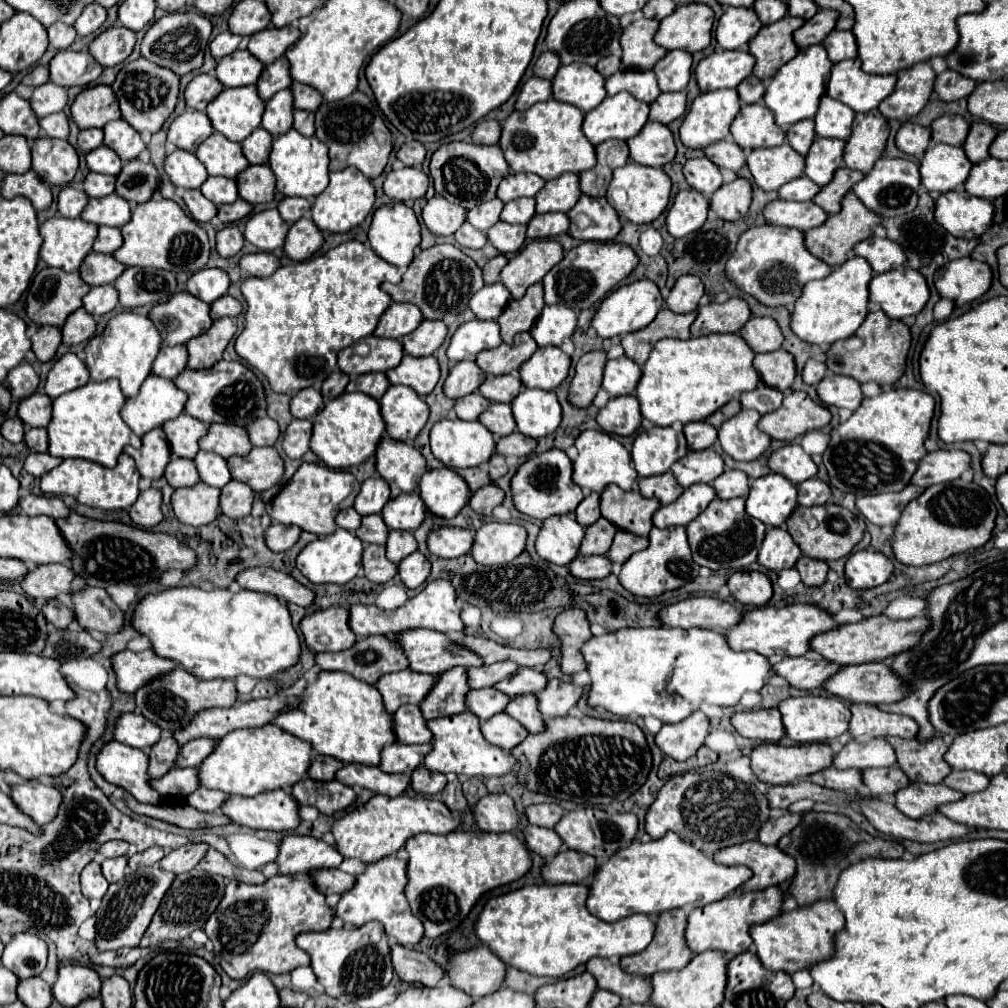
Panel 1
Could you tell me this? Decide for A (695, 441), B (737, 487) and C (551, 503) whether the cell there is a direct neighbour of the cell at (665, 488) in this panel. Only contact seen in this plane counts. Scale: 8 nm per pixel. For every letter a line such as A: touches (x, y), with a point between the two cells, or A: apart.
A: apart
B: apart
C: apart

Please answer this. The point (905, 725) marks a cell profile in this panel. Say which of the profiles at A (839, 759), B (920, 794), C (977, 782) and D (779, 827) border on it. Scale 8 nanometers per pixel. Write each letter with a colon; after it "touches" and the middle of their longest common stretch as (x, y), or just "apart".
A: touches (867, 739)
B: apart
C: apart
D: apart

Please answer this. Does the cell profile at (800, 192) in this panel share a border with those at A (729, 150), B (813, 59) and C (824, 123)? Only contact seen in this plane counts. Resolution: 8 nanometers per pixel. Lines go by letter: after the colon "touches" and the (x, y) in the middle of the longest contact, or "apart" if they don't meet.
A: apart
B: apart
C: apart

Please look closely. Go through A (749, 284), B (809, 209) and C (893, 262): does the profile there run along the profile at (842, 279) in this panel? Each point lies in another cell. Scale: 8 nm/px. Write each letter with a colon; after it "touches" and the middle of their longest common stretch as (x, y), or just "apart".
A: touches (811, 281)
B: apart
C: touches (865, 259)

